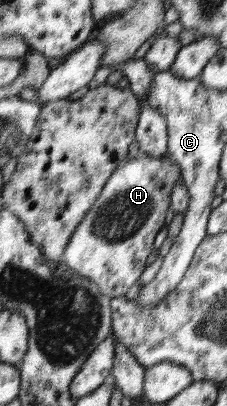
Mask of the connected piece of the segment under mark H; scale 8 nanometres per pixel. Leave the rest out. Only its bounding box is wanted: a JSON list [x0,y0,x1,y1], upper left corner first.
[62,154,183,300]

